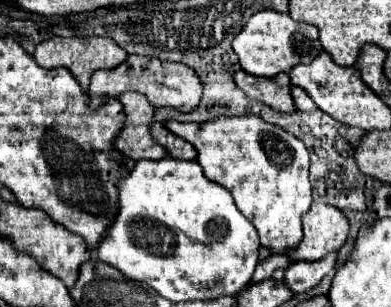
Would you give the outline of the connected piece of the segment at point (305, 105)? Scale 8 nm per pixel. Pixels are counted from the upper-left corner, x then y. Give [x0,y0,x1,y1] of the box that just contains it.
[291,86,317,112]

